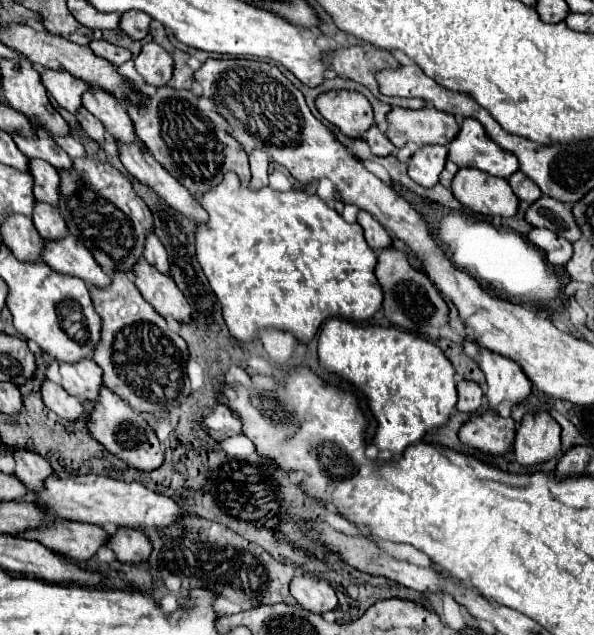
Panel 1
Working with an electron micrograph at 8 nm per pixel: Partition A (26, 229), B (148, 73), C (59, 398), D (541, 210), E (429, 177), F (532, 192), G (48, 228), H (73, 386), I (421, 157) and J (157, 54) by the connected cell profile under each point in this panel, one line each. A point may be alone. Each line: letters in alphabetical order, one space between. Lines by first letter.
A
B J
C
D
E I
F
G
H

